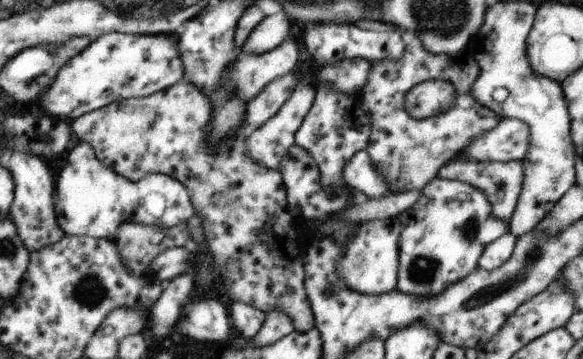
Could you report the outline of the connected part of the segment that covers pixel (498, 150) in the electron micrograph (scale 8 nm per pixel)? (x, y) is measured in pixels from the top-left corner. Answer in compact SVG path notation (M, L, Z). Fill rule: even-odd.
M502 119L488 137L474 139L468 147L464 147L454 159L468 159L472 163L486 161L522 161L528 149L528 127L518 119ZM478 159L478 161L476 161Z

